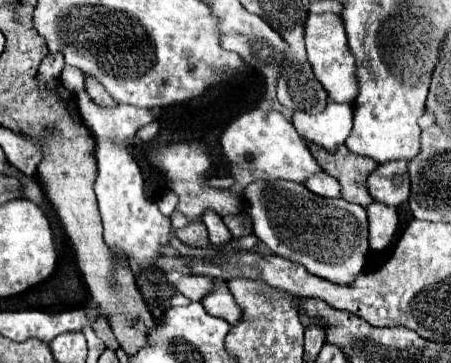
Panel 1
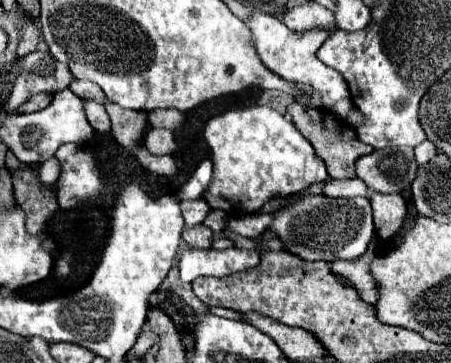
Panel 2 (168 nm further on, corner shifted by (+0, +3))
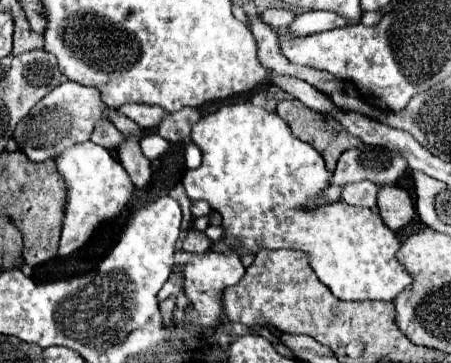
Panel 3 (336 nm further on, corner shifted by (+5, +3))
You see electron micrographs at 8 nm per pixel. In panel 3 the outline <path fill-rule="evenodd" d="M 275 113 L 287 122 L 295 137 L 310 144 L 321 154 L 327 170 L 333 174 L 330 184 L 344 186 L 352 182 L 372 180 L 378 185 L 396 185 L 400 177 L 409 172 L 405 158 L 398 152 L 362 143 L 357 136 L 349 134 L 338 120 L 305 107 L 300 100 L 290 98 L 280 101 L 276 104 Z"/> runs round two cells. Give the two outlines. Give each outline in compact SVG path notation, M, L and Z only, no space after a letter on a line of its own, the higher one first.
M285 99L276 104L276 112L282 120L287 122L291 132L294 136L299 138L302 142L306 142L313 146L319 154L321 154L327 170L329 172L334 172L336 168L337 161L343 152L349 150L350 148L357 148L357 146L362 145L362 140L349 134L338 120L333 119L333 117L328 116L328 114L322 114L322 112L315 112L311 108L305 107L300 100L297 99Z
M362 143L343 152L330 184L346 185L372 180L378 185L396 185L401 176L409 172L405 158L387 148Z

